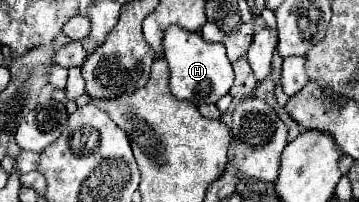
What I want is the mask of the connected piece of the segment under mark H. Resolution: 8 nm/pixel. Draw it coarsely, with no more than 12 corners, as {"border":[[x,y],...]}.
{"border":[[169,26],[169,90],[195,106],[229,92],[233,66],[221,44]]}

